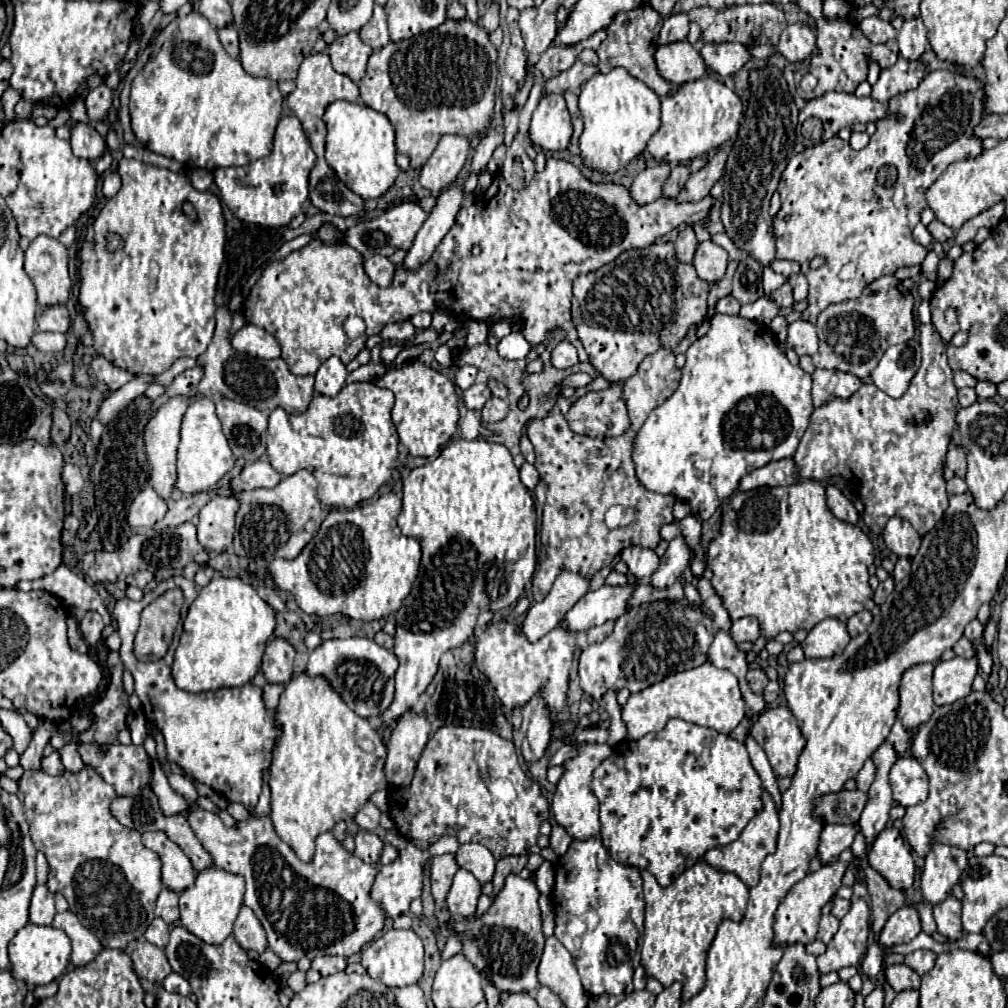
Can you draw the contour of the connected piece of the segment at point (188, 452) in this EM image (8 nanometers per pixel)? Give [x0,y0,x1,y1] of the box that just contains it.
[176,398,234,494]

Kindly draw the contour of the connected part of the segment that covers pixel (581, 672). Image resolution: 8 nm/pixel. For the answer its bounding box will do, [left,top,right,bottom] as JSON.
[578,578,732,700]

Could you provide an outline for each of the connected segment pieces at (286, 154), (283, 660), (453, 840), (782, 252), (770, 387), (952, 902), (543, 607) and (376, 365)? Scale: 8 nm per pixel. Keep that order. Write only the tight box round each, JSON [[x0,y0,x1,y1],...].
[[214,116,316,228],[262,638,296,684],[370,832,460,918],[774,70,984,324],[632,314,814,520],[934,894,964,940],[522,572,588,642],[346,344,386,384]]

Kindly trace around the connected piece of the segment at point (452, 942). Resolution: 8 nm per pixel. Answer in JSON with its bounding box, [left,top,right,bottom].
[441,934,462,960]

